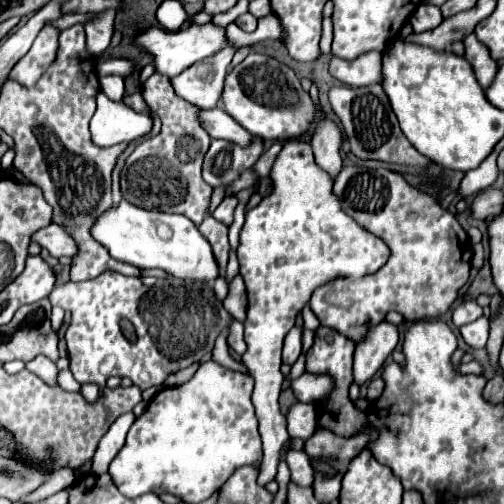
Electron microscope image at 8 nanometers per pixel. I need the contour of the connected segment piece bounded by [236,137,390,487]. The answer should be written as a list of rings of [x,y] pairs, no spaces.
[[[298,137],[284,141],[272,165],[270,179],[272,193],[246,213],[236,249],[240,275],[248,291],[244,321],[244,341],[248,349],[242,355],[242,363],[256,379],[252,403],[256,407],[264,451],[262,471],[258,475],[258,485],[262,487],[276,477],[280,449],[290,439],[278,409],[278,395],[284,381],[280,373],[282,341],[294,327],[296,315],[310,301],[314,289],[338,277],[354,279],[376,273],[390,257],[390,249],[384,241],[342,213],[340,199],[332,191],[334,177],[316,165],[308,141]]]

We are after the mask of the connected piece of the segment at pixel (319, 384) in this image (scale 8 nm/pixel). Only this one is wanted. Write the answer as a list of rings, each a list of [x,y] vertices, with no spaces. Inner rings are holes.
[[[304,373],[304,375],[300,375],[296,381],[292,381],[290,389],[294,391],[294,397],[296,397],[298,401],[316,403],[318,399],[322,399],[324,395],[330,393],[330,389],[332,389],[332,379],[326,377],[326,375]]]

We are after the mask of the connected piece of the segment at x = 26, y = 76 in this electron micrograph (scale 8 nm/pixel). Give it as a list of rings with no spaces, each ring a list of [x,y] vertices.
[[[52,25],[42,27],[30,51],[12,67],[8,79],[16,79],[24,87],[30,87],[32,83],[36,83],[36,79],[44,73],[44,67],[52,61],[52,55],[56,53],[58,33],[60,31],[54,29]]]

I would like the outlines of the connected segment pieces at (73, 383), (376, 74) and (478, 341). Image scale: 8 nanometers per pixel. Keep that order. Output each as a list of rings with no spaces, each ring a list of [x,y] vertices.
[[[70,369],[58,371],[58,385],[60,385],[64,391],[80,391],[80,383],[72,377]]]
[[[378,51],[362,53],[352,61],[344,61],[340,57],[332,57],[330,61],[330,75],[350,87],[380,83],[380,71],[382,67]]]
[[[480,317],[474,323],[462,325],[460,333],[462,333],[462,337],[464,337],[468,347],[484,349],[486,341],[488,341],[488,317]]]

